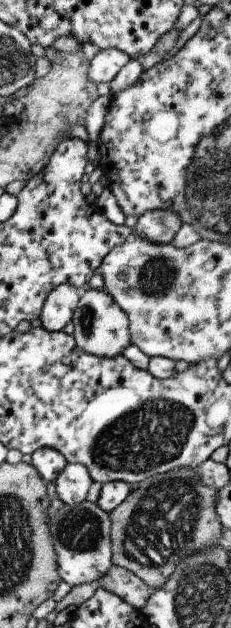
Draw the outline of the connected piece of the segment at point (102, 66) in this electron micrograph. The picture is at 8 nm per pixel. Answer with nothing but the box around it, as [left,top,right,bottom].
[88,48,130,85]

